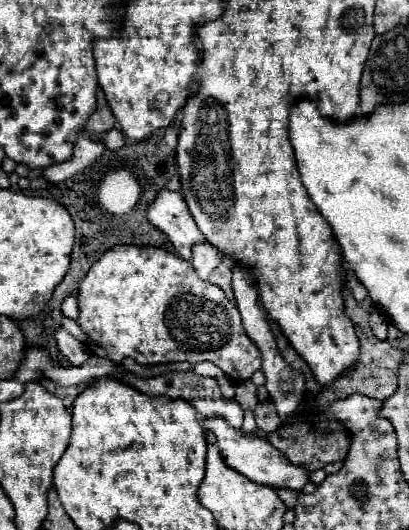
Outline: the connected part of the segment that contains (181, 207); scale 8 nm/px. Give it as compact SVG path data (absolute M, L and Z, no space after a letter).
M161 190L157 198L147 206L147 220L157 230L167 234L183 260L191 260L191 246L205 240L179 192Z

